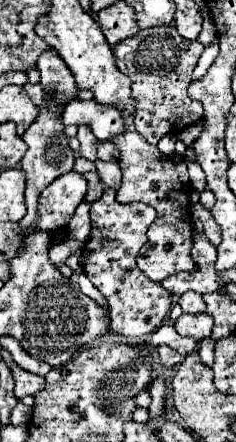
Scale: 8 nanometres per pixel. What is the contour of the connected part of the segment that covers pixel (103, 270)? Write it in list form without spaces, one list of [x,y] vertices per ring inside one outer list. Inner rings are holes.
[[[106,188],[100,200],[92,202],[90,218],[92,234],[86,246],[82,248],[80,264],[88,280],[108,300],[112,332],[130,338],[152,334],[156,328],[162,326],[172,304],[170,294],[160,284],[148,280],[148,276],[144,276],[144,272],[140,272],[140,268],[136,266],[138,250],[146,242],[148,226],[156,220],[156,210],[140,202],[118,204],[114,198],[114,190]],[[134,294],[142,294],[142,300],[138,300],[138,296]]]

